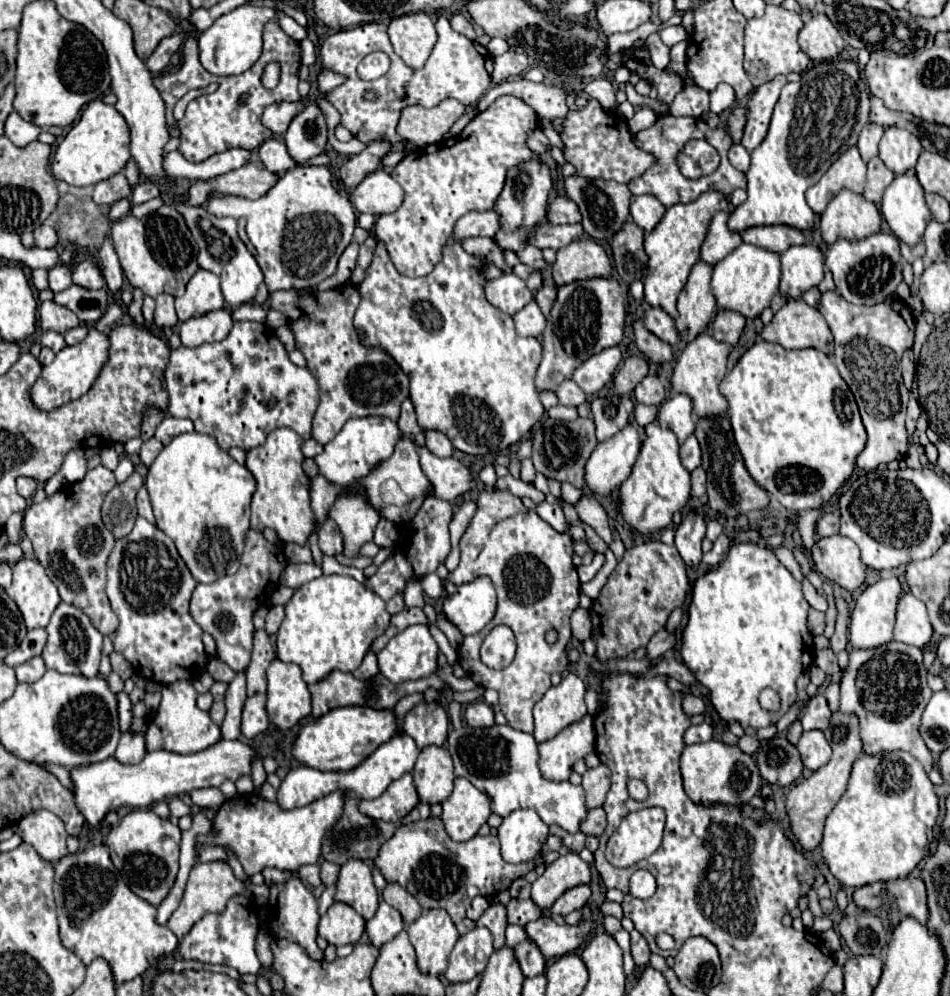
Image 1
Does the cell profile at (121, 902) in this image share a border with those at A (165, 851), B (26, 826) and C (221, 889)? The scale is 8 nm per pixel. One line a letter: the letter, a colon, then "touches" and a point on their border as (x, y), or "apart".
A: touches (124, 880)
B: touches (60, 858)
C: touches (172, 933)

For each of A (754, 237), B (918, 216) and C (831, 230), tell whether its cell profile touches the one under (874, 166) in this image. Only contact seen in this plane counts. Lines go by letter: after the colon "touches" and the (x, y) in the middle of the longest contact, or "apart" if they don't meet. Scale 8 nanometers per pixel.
A: apart
B: touches (885, 189)
C: touches (870, 201)

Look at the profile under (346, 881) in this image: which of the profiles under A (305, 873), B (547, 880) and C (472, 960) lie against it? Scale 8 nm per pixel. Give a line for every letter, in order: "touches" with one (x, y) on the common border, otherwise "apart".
A: apart
B: apart
C: apart

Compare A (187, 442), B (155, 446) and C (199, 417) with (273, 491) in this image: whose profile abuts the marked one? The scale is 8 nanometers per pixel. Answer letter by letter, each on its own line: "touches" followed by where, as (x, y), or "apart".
A: touches (252, 494)
B: apart
C: touches (272, 431)

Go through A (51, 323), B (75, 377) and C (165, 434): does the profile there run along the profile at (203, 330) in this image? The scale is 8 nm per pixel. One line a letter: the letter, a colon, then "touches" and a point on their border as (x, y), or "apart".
A: apart
B: apart
C: apart

